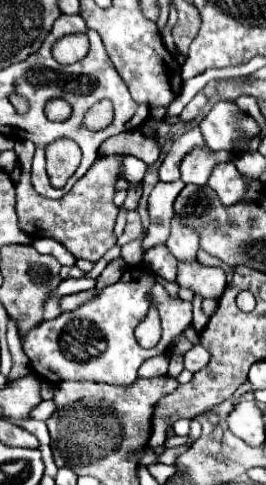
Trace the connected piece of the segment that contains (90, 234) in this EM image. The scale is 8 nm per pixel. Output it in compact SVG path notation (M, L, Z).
M18 140L16 150L22 168L22 174L16 182L16 212L22 230L26 230L26 234L30 234L32 238L54 238L64 244L76 258L98 262L104 252L116 244L114 222L118 216L118 208L114 206L112 198L116 194L116 180L120 176L124 156L100 158L62 200L48 200L36 194L30 182L30 166L36 146L32 142Z

